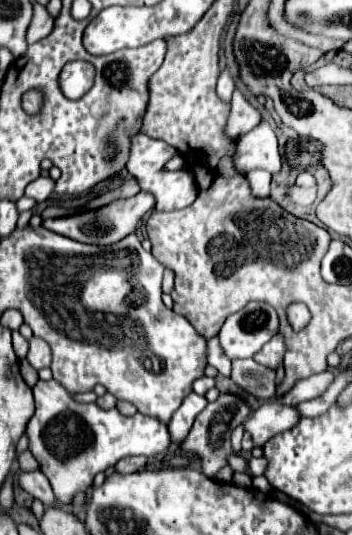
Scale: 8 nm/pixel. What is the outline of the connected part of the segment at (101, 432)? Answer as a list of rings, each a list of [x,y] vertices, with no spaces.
[[[38,380],[32,388],[36,412],[28,422],[28,450],[50,480],[58,502],[72,502],[76,492],[86,492],[98,472],[116,466],[126,456],[154,456],[170,446],[168,426],[156,418],[134,414],[124,416],[116,408],[102,410],[96,404],[78,404],[56,380]]]

